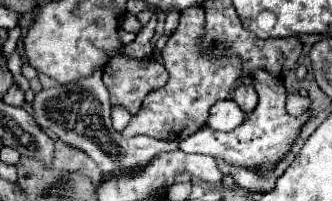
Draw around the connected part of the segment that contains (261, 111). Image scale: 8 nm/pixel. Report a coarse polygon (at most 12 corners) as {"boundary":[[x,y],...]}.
{"boundary":[[252,74],[260,102],[238,128],[204,126],[182,140],[186,154],[272,172],[290,152],[306,112],[284,108],[284,84]]}

